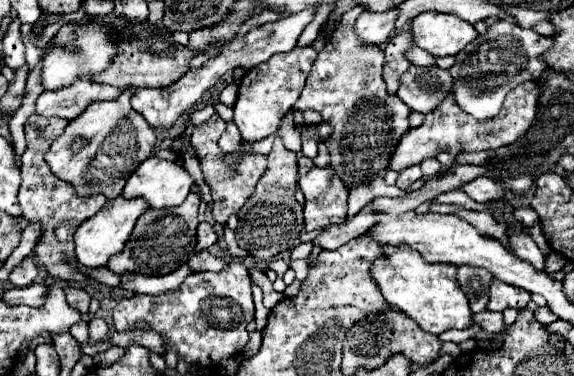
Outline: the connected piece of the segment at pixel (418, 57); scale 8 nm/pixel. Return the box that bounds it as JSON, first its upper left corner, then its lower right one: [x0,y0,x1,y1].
[407,46,437,66]

